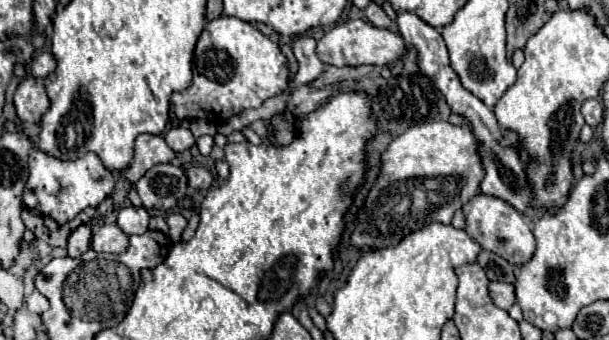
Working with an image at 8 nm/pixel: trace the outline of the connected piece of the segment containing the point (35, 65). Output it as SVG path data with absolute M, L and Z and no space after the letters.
M42 51L40 55L36 55L36 57L30 61L28 73L30 73L32 77L46 77L48 73L54 71L54 67L56 67L56 61L54 61L52 53Z

